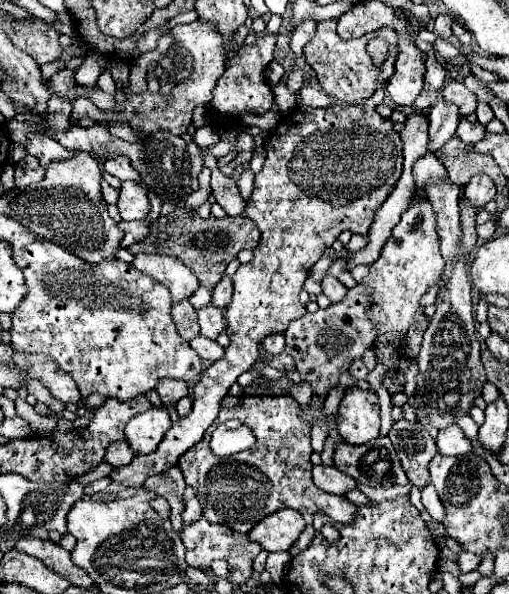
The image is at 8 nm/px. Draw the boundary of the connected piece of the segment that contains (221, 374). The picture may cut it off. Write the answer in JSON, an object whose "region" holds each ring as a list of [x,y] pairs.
{"region":[[[381,84],[367,102],[361,104],[337,104],[327,108],[307,108],[301,106],[293,110],[291,114],[283,116],[279,126],[271,132],[265,144],[265,164],[263,170],[255,176],[255,188],[251,192],[251,198],[247,202],[245,214],[259,226],[261,230],[261,244],[255,248],[255,258],[249,264],[243,264],[237,268],[237,272],[231,276],[233,280],[233,298],[229,306],[225,308],[225,320],[227,320],[227,336],[231,338],[229,348],[225,350],[225,358],[213,362],[207,370],[201,372],[199,380],[193,388],[193,408],[189,416],[179,418],[173,422],[169,432],[163,436],[159,448],[151,454],[135,456],[131,464],[123,468],[113,468],[109,478],[117,484],[123,484],[127,488],[143,486],[143,482],[149,476],[161,474],[167,468],[175,466],[179,456],[187,452],[193,444],[197,444],[205,430],[215,422],[219,404],[227,396],[229,386],[237,380],[239,374],[247,372],[259,358],[259,344],[269,334],[283,334],[291,320],[297,320],[307,310],[299,302],[299,292],[303,290],[303,282],[309,276],[311,266],[323,256],[327,248],[339,238],[343,230],[349,230],[353,234],[367,234],[371,228],[371,216],[375,216],[377,208],[387,200],[387,196],[393,192],[401,170],[403,170],[403,144],[399,138],[399,132],[393,130],[393,124],[377,114],[377,106],[383,102],[385,86]]]}

